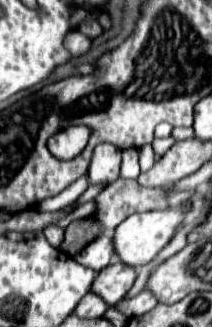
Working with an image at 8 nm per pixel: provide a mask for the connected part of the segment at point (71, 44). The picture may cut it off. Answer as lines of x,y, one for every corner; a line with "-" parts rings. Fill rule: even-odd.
74,29
74,31
68,31
68,35
64,37
64,47
72,55
80,55
80,53
86,53
90,49
90,39

